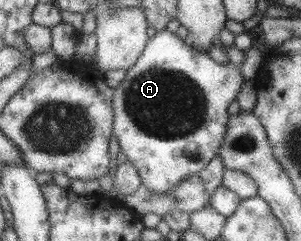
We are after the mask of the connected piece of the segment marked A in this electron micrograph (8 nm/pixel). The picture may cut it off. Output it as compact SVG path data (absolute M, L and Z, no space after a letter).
M164 29L162 32L156 32L154 37L148 41L145 53L140 57L137 65L134 65L134 67L128 71L122 83L117 87L113 100L114 113L116 113L114 131L120 144L122 159L125 159L137 166L143 180L143 185L146 186L146 190L150 190L150 192L156 194L164 194L164 192L176 188L182 180L186 180L186 178L198 174L206 163L208 163L208 161L218 153L218 149L221 147L221 143L223 142L229 117L228 111L226 110L228 109L228 104L236 100L236 94L240 91L240 86L242 85L241 77L240 69L238 69L236 65L224 68L223 65L219 65L216 61L212 61L207 53L199 52L197 49L190 46L181 32L169 33Z

